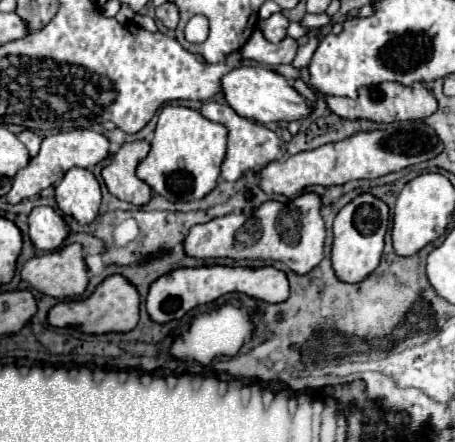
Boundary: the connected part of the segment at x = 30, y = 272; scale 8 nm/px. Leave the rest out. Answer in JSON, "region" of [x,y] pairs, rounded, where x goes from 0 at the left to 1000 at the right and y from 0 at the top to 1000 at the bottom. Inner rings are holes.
{"region":[[[149,552],[123,570],[62,588],[48,606],[48,633],[57,633],[84,661],[92,661],[101,670],[119,670],[127,679],[149,679],[149,674],[167,674],[167,670],[185,665],[185,656],[193,647],[193,606],[185,593],[180,557],[176,552]]]}

